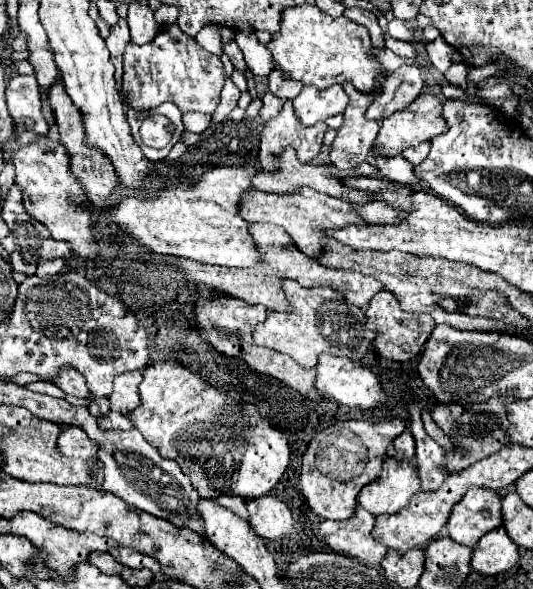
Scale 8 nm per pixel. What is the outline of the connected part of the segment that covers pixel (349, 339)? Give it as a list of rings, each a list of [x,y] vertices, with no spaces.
[[[282,280],[282,288],[292,312],[268,312],[268,318],[252,332],[254,342],[292,356],[304,368],[314,368],[316,358],[322,352],[352,360],[364,358],[372,346],[374,332],[366,328],[366,316],[362,308],[346,308],[332,288],[302,288],[294,280]]]

